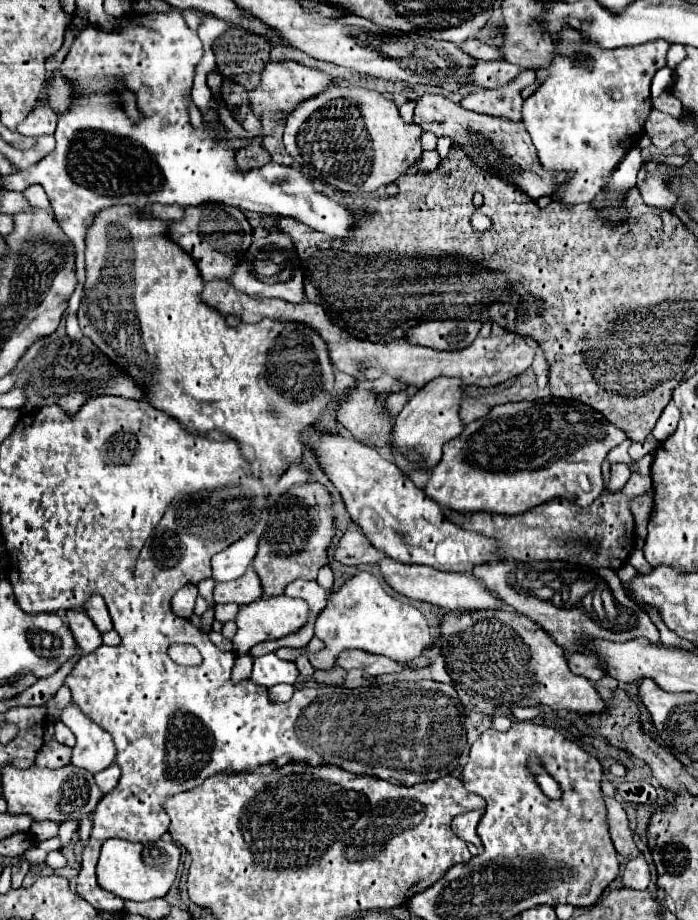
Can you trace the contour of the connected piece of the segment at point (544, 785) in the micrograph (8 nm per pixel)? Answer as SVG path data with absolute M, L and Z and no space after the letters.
M535 757L529 761L529 765L531 765L531 771L535 773L537 783L539 783L539 787L543 789L543 793L545 793L549 799L559 799L559 795L561 795L559 783L557 783L555 779L551 779L549 773L545 773L545 769L539 765L539 761L537 761Z

